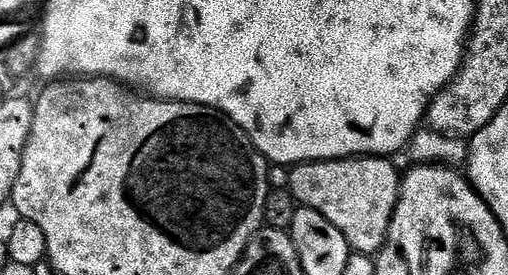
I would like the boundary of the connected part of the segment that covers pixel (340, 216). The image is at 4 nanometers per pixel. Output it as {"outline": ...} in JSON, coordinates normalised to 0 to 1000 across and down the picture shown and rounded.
{"outline":[[[685,571],[681,585],[610,585],[571,618],[569,698],[591,749],[632,767],[707,927],[738,927],[766,873],[770,800],[785,749],[789,629],[758,571]]]}

